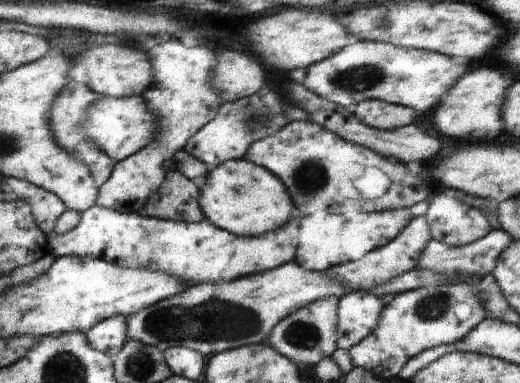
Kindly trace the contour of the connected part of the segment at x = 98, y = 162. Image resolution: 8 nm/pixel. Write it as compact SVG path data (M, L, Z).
M70 81L62 95L58 97L58 101L54 103L54 111L52 111L52 129L56 133L56 139L58 143L78 161L86 163L92 173L94 173L94 179L98 181L98 185L104 185L110 181L110 177L113 176L114 169L118 165L118 161L114 157L110 157L98 143L94 143L84 127L84 123L88 121L90 117L90 107L94 107L94 103L98 103L100 99L104 99L104 96L98 91L94 91L92 87L87 86L84 82L78 83L78 81Z

